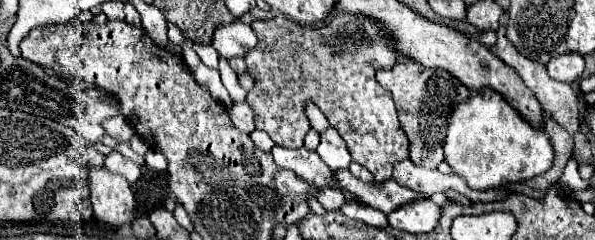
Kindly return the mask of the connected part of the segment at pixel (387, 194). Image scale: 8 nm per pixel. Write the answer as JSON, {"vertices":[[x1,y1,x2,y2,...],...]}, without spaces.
{"vertices":[[349,169,337,171,335,175,337,175,337,181,341,183,341,187,349,189,359,201,367,203,369,207,381,209,387,215,393,209,399,209,401,205,407,205,417,199,427,199,425,195,421,195,409,187,401,187,395,179,389,179,383,183,363,183,361,179,353,177]]}

